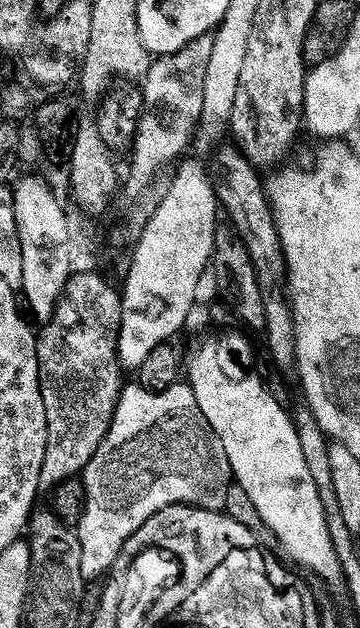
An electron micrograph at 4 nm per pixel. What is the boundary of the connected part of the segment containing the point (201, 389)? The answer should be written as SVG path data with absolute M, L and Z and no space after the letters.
M195 352L188 361L188 384L196 395L196 403L208 419L212 431L224 443L224 455L228 455L230 472L233 480L252 499L253 506L260 513L260 519L269 529L273 540L282 544L282 549L298 565L311 569L322 581L330 585L341 586L343 576L340 559L336 555L336 547L329 538L328 523L325 521L324 507L317 495L316 485L309 475L308 465L300 449L291 414L282 410L282 405L264 387L264 381L259 376L254 381L230 381L230 377L222 377L222 369L214 369L214 353Z

